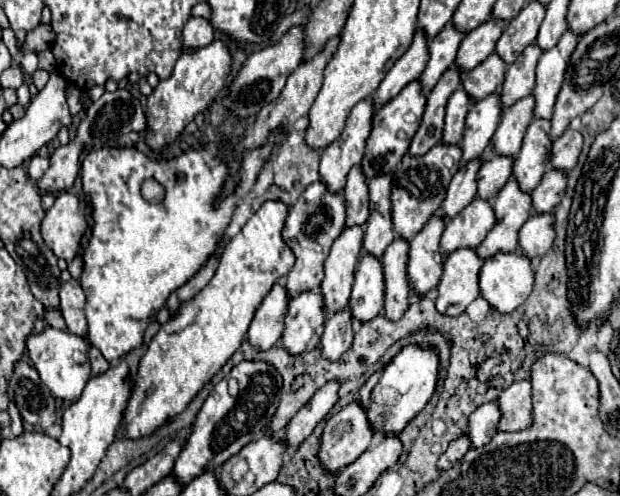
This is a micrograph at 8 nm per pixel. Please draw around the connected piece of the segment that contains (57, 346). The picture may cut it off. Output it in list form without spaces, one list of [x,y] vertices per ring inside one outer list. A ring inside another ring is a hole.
[[[46,327],[42,333],[34,333],[26,339],[26,349],[30,353],[30,359],[34,367],[40,373],[42,383],[50,389],[52,397],[64,399],[64,401],[76,401],[82,391],[86,381],[90,379],[90,359],[88,359],[88,341],[72,335],[72,333],[62,333],[54,327]]]

